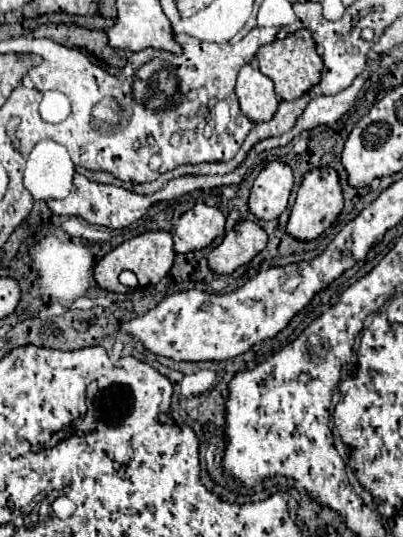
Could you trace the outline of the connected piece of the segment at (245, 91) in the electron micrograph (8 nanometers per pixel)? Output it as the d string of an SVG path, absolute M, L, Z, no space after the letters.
M251 64L241 68L235 92L243 114L251 122L267 122L277 112L279 96L273 90L273 82Z

